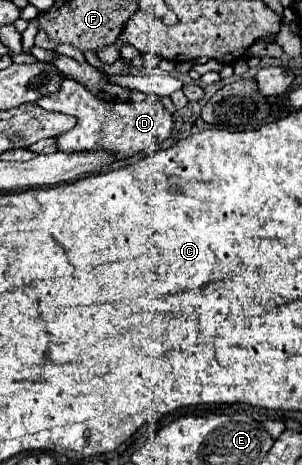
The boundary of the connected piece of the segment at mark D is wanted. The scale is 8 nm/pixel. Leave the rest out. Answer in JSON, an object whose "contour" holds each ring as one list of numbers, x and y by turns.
{"contour":[[64,80,58,94,44,96,36,102,44,110,56,110,62,114,76,116,76,126,66,134,58,136,58,150,78,152,78,150,112,150,120,158,132,156,154,144,166,140,172,132,172,116,164,108,160,96,148,96,144,102,106,102,96,98,84,86,74,80]]}

